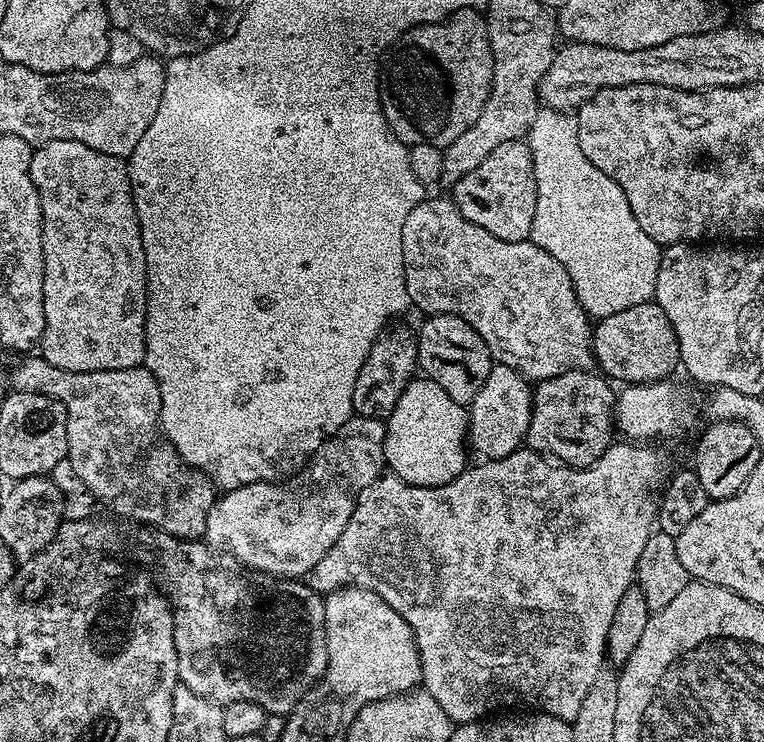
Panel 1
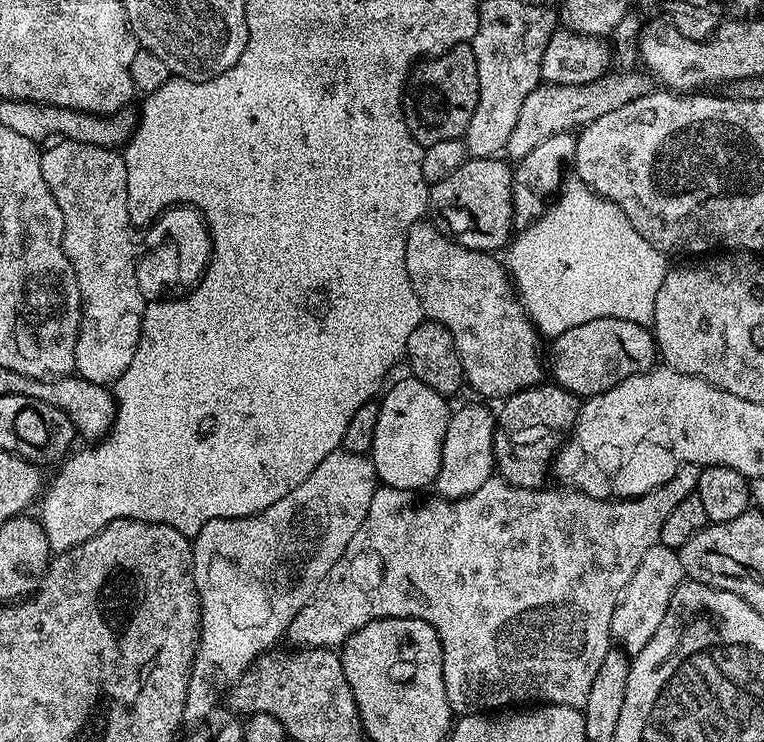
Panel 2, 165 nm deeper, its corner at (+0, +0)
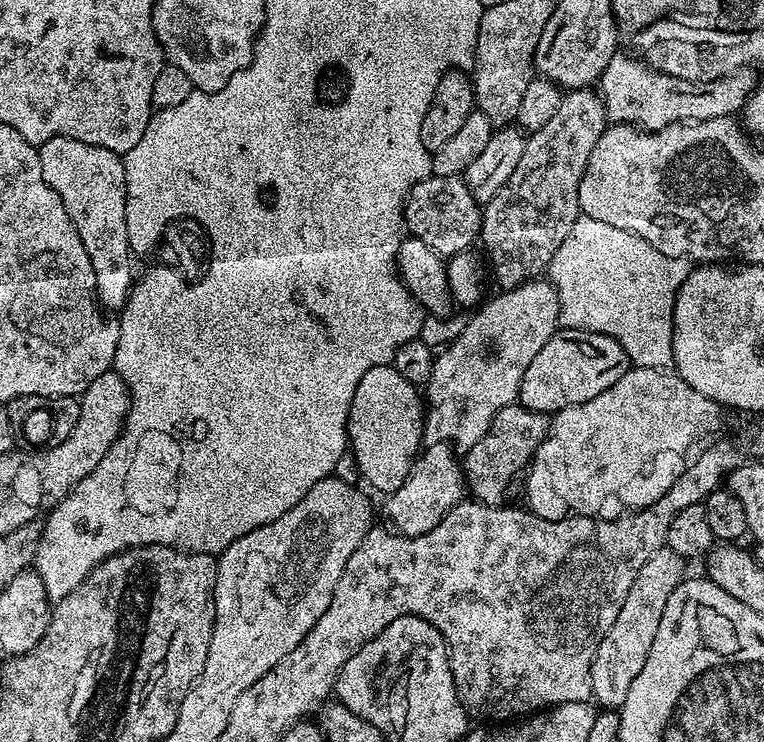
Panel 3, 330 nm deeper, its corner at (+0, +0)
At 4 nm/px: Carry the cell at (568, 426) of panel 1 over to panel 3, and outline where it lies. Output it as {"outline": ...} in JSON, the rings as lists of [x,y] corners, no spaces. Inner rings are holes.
{"outline":[[[517,402],[498,410],[494,414],[494,422],[490,422],[490,430],[474,442],[463,453],[462,467],[466,492],[477,504],[505,507],[509,503],[508,495],[512,492],[512,479],[523,473],[532,463],[532,456],[538,446],[548,436],[549,417],[543,412],[535,412]]]}

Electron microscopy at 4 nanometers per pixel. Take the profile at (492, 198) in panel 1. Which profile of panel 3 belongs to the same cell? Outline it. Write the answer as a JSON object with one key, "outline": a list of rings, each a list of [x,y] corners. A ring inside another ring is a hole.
{"outline":[[[427,176],[410,190],[404,203],[404,227],[413,240],[421,240],[442,258],[471,249],[480,235],[482,205],[459,176]]]}

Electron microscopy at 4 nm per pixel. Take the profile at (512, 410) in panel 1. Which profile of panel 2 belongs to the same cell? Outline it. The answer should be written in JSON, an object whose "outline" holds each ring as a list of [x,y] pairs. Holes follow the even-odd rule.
{"outline":[[[468,404],[451,413],[446,426],[446,438],[442,446],[442,466],[436,475],[434,492],[445,500],[461,500],[472,496],[478,486],[493,479],[496,459],[494,458],[494,430],[496,417],[493,409],[480,404]]]}

